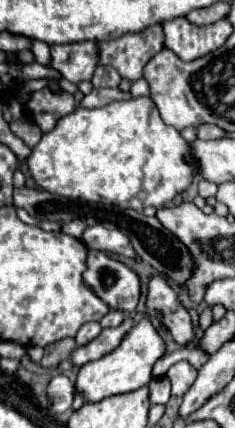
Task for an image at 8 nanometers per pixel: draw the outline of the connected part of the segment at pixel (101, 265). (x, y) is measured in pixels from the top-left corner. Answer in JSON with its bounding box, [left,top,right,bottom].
[82,250,138,314]

